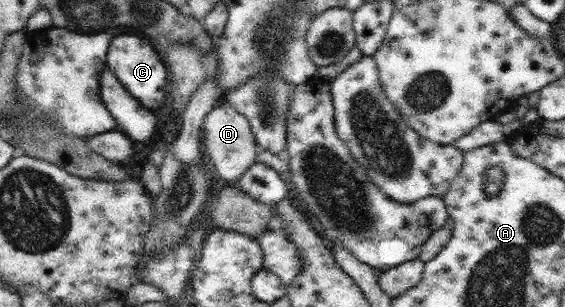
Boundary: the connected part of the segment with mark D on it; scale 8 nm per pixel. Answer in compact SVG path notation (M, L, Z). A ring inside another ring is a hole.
M221 98L219 106L213 107L206 115L201 131L203 151L210 157L210 163L214 165L218 175L229 183L238 183L244 172L257 161L259 152L246 116L228 104L225 98Z

